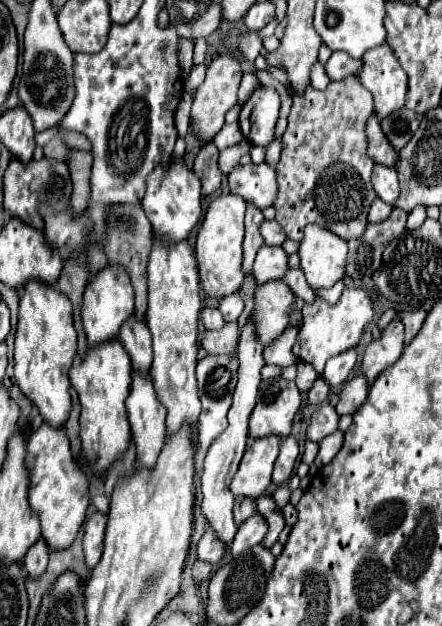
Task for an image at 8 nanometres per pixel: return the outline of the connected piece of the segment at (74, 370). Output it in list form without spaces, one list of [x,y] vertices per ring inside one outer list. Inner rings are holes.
[[[112,339],[110,343],[98,343],[98,347],[88,347],[88,351],[68,371],[70,385],[76,389],[82,407],[82,455],[100,475],[104,475],[108,465],[126,451],[130,441],[130,425],[124,407],[124,399],[130,391],[130,373],[130,357],[126,355],[120,339]]]

